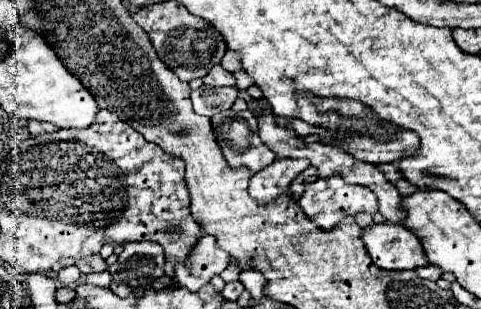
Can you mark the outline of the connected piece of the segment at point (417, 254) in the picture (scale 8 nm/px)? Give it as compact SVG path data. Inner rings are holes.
M373 223L361 229L361 239L373 263L381 269L417 269L427 265L419 239L403 225Z

